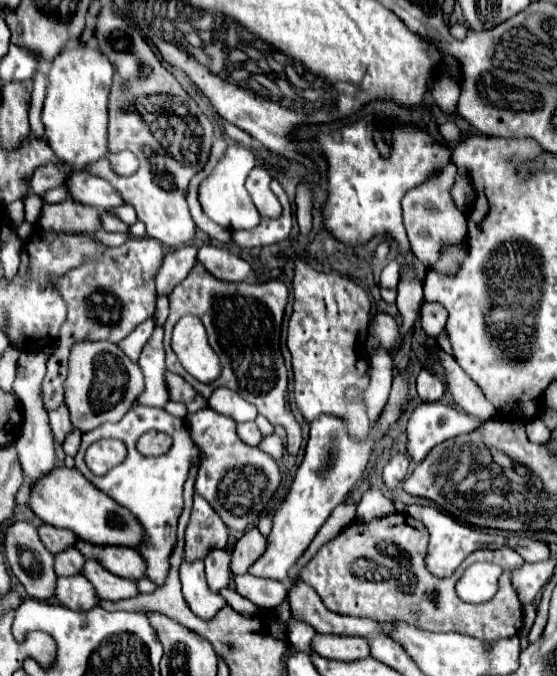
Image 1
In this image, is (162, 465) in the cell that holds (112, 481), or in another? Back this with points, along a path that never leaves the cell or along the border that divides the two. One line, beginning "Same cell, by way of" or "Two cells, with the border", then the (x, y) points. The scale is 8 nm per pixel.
Same cell, by way of (114, 479)

